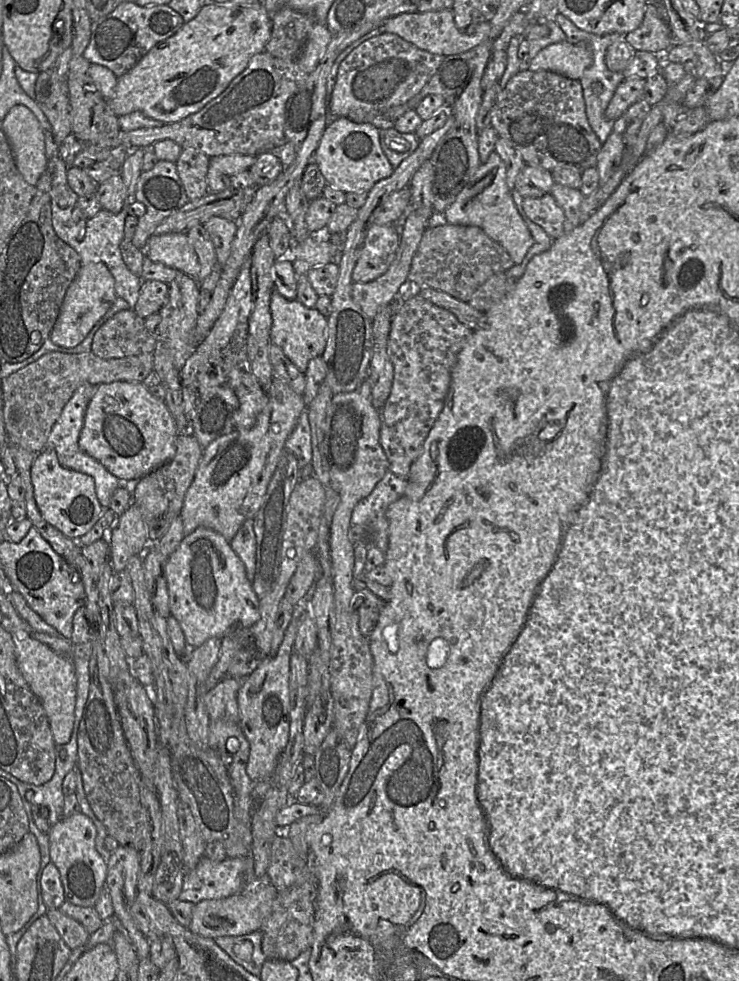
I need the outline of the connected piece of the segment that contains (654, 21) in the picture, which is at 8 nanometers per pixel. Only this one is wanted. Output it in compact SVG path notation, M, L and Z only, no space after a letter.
M650 3L646 6L643 22L635 30L626 33L623 40L633 51L648 51L656 55L663 55L672 46L666 23L655 4Z

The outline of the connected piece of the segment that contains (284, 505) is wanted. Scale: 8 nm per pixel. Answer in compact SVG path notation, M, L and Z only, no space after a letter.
M283 450L276 470L268 484L261 507L253 517L253 531L256 540L255 573L251 582L259 600L272 589L280 567L280 556L284 531L286 529L288 504L291 493L300 481L300 468L294 454Z

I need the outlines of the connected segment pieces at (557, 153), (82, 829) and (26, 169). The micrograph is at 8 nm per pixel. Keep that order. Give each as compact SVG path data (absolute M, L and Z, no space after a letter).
M520 70L502 89L498 101L492 110L490 126L500 138L510 142L525 164L538 166L545 170L574 169L582 173L595 167L602 142L589 124L583 88L580 80L570 79L561 74L546 71Z
M83 813L62 817L48 832L51 862L58 868L64 888L65 902L84 907L95 904L106 886L107 861L96 849L97 829Z
M15 105L2 120L2 126L18 171L28 184L36 186L47 167L45 132L38 119L26 106Z

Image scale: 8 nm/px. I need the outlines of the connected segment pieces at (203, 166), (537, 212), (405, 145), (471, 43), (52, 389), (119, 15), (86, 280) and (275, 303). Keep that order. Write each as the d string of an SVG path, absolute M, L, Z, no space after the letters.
M183 148L175 165L189 200L197 200L209 193L206 179L209 168L208 156L193 148Z
M551 194L523 198L523 210L528 219L540 226L553 240L568 228L563 209Z
M393 128L379 130L379 138L381 148L394 169L420 144L414 133L400 133Z
M451 10L402 13L381 22L377 28L381 33L393 33L416 47L432 54L450 56L471 50L488 39L495 39L494 31L489 22L482 20L472 34L462 33L454 22Z
M49 352L44 354L38 360L2 380L3 418L8 447L18 447L38 454L46 447L53 425L77 388L85 384L101 385L117 381L142 383L152 370L152 353L115 359L102 359L91 352L84 354Z
M135 2L121 3L108 15L92 21L90 41L84 57L91 64L108 68L120 78L151 48L173 36L184 23L181 15L165 4L139 6Z
M103 262L81 265L75 279L66 291L49 340L64 348L78 346L93 326L105 315L116 297L114 278Z
M273 292L270 300L272 325L270 331L271 343L279 346L286 357L305 373L309 361L322 356L327 342L327 318L315 308L307 308L297 300L288 300Z

